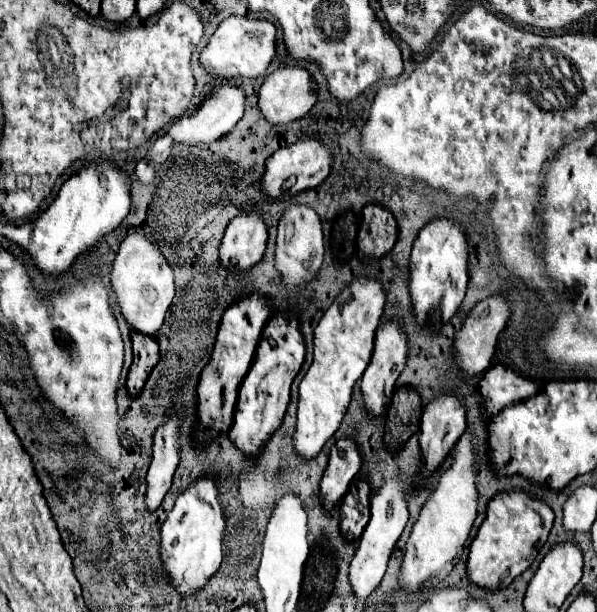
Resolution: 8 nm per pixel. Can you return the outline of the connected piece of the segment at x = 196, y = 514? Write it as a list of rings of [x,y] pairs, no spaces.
[[[207,472],[195,480],[175,502],[167,520],[161,526],[161,556],[169,580],[185,596],[193,594],[219,570],[223,560],[223,534],[227,526],[225,508],[219,500],[219,478],[217,472]]]

